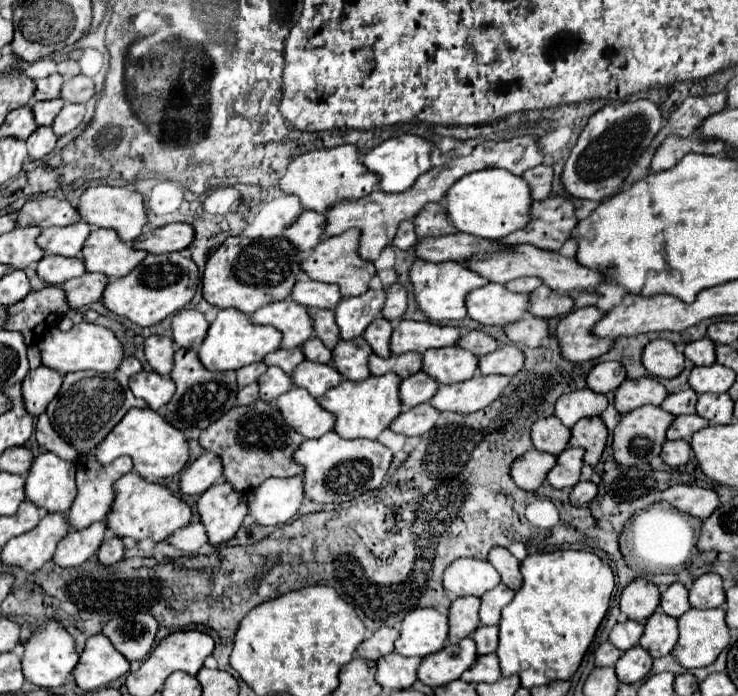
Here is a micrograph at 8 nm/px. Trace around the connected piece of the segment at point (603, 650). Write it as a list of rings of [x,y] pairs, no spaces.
[[[603,642],[595,652],[595,666],[613,666],[619,656],[621,656],[621,650],[613,648],[613,644],[609,642]]]

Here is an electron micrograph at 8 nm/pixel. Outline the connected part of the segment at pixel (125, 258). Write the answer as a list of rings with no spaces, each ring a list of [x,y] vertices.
[[[93,228],[81,250],[87,272],[101,272],[109,278],[127,276],[147,254],[149,252],[135,250],[131,244],[123,242],[111,228]]]

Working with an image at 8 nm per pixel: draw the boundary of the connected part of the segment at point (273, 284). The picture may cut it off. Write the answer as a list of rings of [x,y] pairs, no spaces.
[[[229,236],[211,258],[203,272],[203,298],[219,308],[237,308],[253,314],[257,308],[285,300],[293,292],[293,284],[301,272],[301,262],[295,262],[297,248],[287,238],[245,238]]]

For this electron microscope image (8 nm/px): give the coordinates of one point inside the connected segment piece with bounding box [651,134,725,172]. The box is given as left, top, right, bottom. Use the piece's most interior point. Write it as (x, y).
(674, 148)

